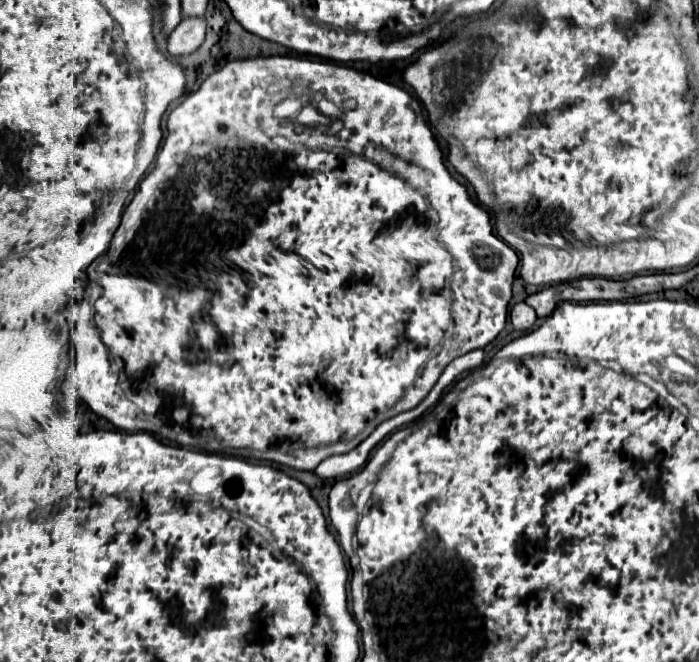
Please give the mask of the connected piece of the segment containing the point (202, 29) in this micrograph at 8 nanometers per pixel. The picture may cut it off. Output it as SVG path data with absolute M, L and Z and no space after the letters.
M194 16L194 18L182 18L182 22L172 30L168 38L168 52L172 56L182 56L194 52L206 36L206 18Z

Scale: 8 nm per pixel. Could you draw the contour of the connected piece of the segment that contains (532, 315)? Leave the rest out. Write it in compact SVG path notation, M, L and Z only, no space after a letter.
M518 302L518 304L514 304L510 318L512 318L512 324L516 330L528 330L536 322L536 312L526 302Z

